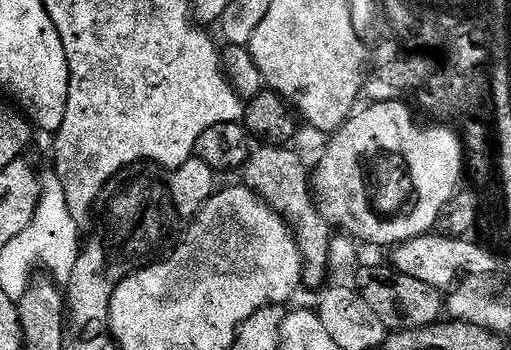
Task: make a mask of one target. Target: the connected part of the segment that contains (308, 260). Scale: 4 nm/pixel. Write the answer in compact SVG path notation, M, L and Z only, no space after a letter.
M261 144L253 148L252 154L248 156L242 176L243 184L253 189L291 229L304 260L303 284L307 288L309 285L310 288L319 290L325 284L323 281L327 279L328 273L330 274L328 260L334 229L316 206L316 194L312 191L309 166L308 169L304 166L303 159L292 147Z

